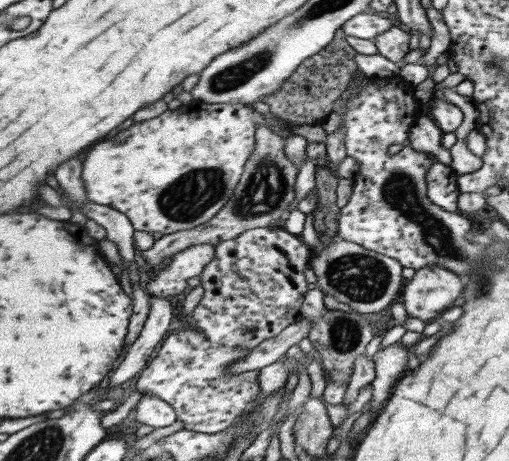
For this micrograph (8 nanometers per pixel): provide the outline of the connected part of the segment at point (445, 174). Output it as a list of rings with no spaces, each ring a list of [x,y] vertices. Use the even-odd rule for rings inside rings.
[[[436,162],[428,172],[428,196],[434,204],[448,212],[459,212],[458,200],[461,196],[459,174],[446,164]]]

